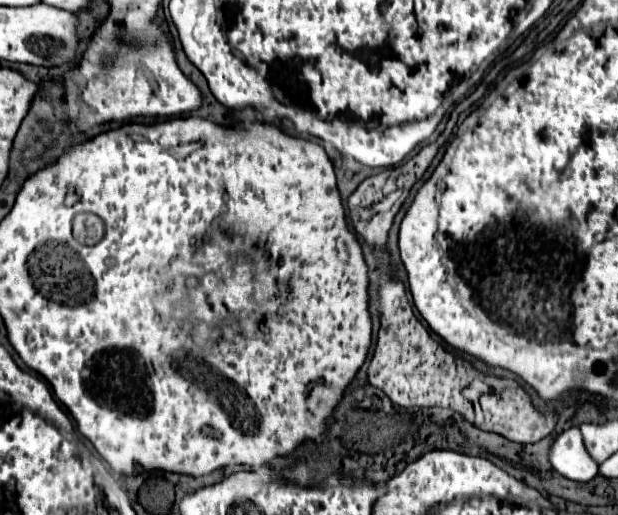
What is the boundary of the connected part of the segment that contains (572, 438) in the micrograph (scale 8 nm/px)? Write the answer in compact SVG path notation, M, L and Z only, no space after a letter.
M577 427L563 431L549 447L549 463L553 469L571 481L591 481L597 475L597 463L587 457L583 437Z

